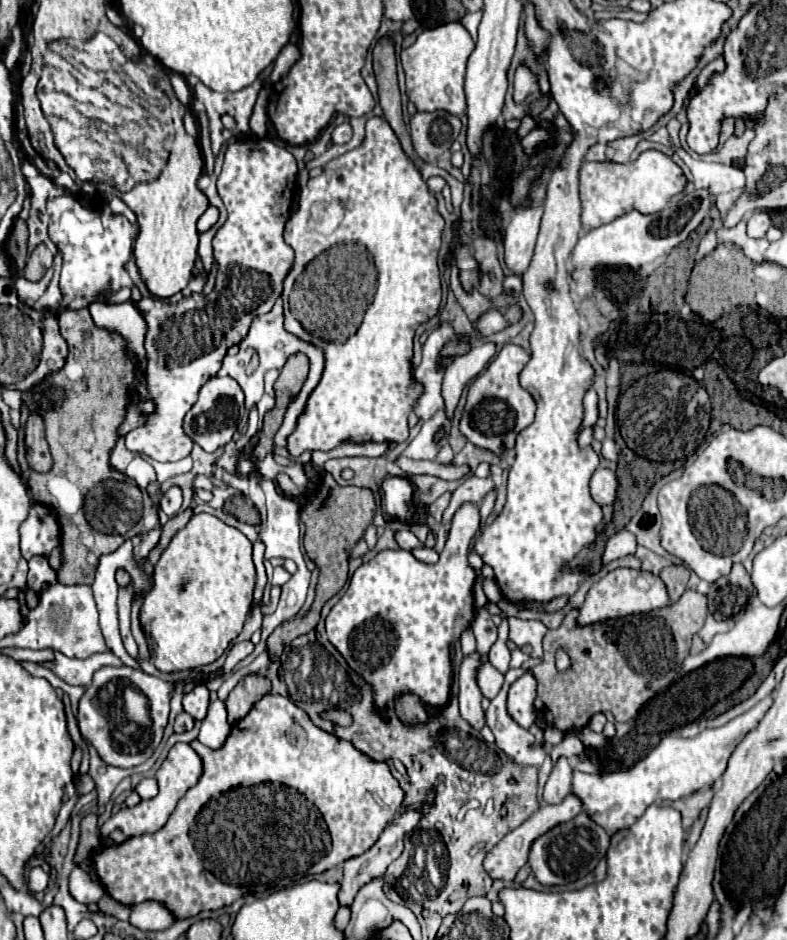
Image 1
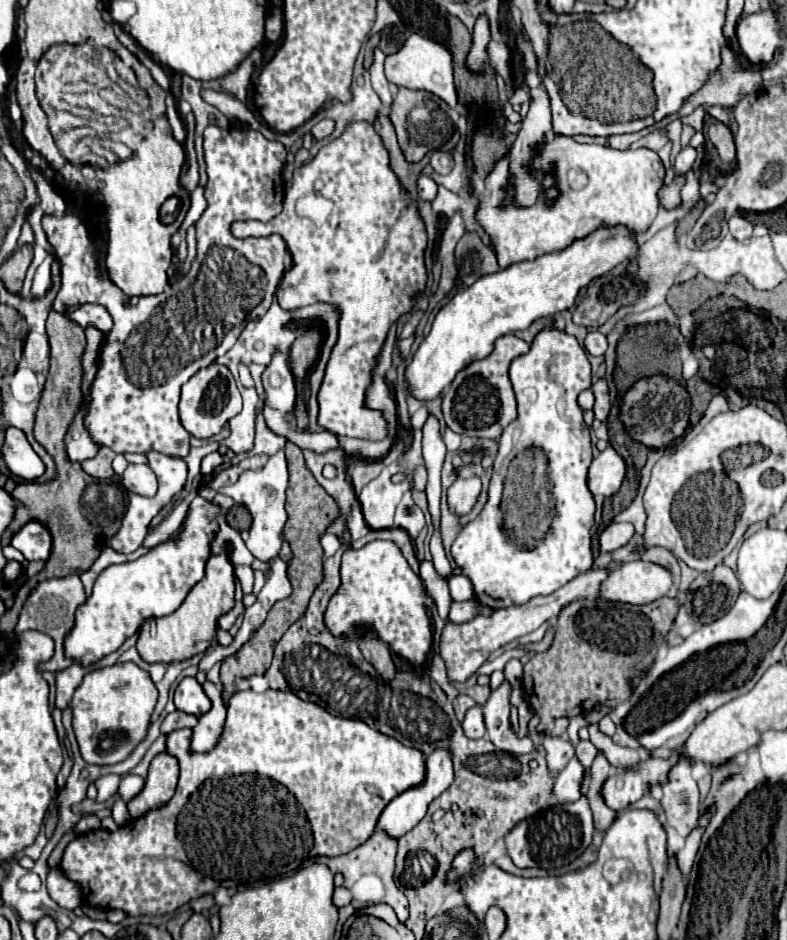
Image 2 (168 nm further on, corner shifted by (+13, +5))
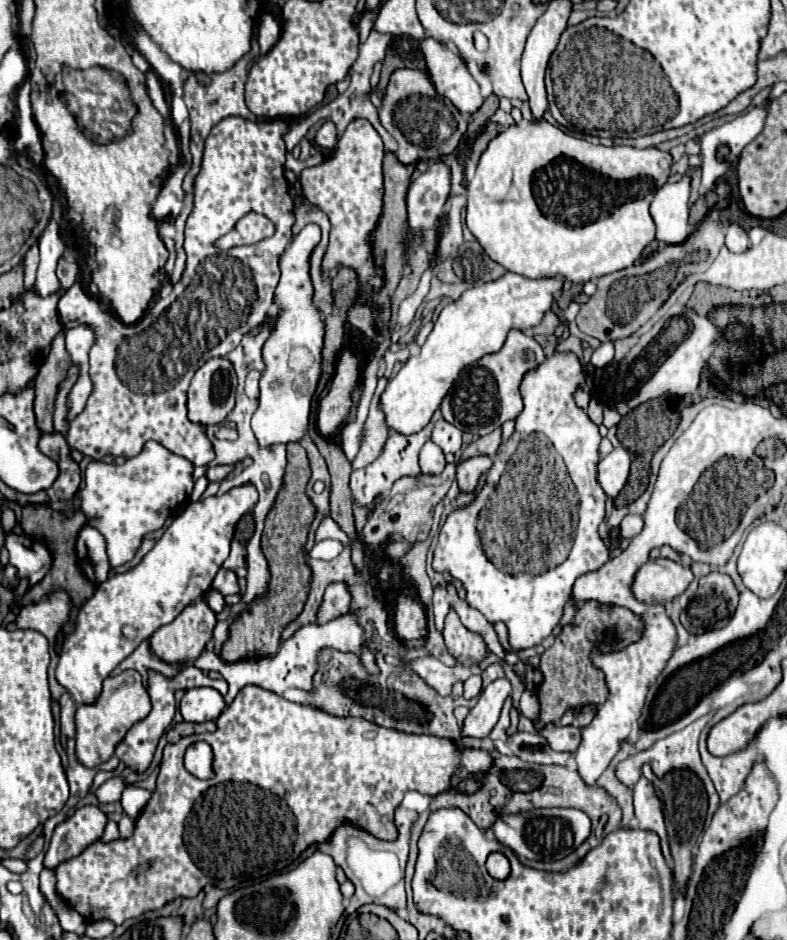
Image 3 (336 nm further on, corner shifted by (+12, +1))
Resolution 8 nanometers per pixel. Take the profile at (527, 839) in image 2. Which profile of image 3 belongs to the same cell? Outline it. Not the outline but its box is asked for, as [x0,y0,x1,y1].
[493,809,591,861]

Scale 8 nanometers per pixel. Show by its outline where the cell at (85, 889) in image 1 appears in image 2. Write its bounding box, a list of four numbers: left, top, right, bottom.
[46,869,82,909]

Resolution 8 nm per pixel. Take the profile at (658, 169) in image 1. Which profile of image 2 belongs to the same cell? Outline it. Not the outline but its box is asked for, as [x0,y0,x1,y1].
[474,133,664,269]

